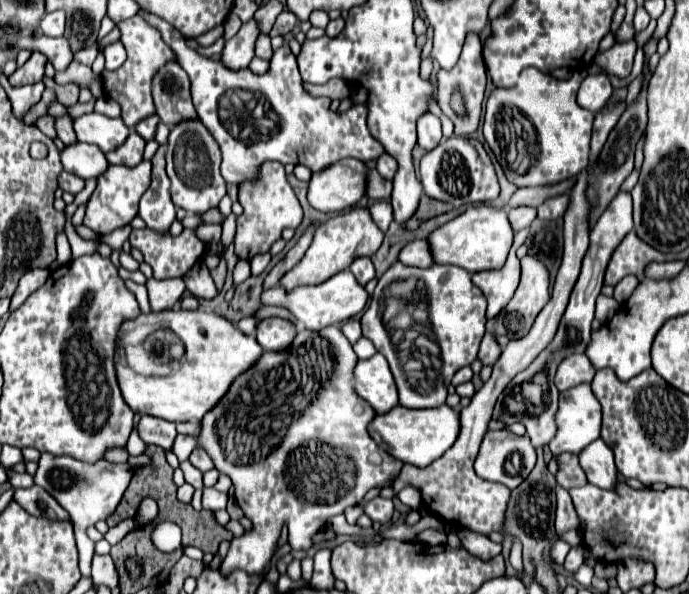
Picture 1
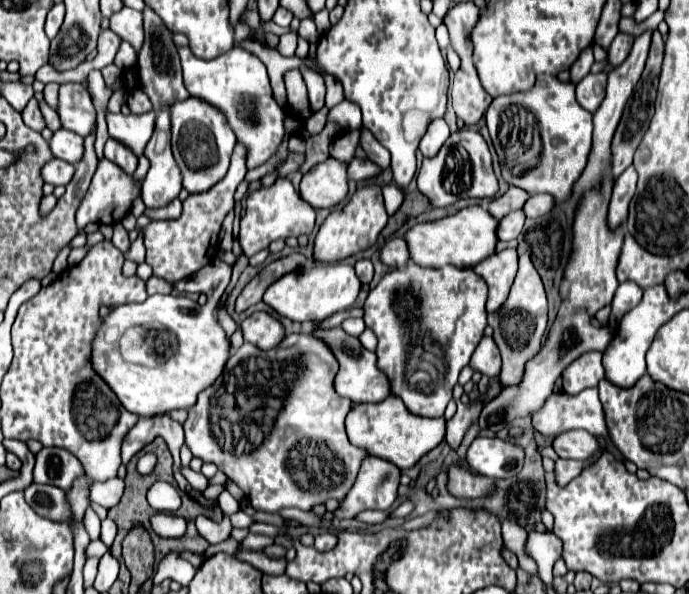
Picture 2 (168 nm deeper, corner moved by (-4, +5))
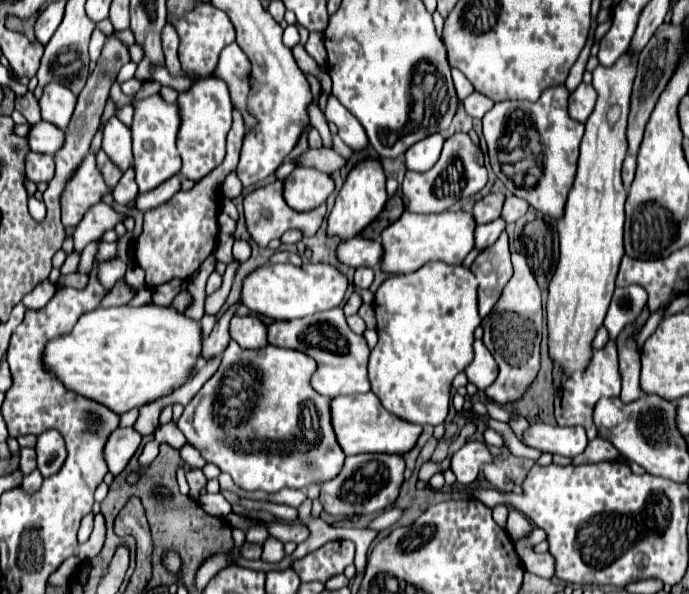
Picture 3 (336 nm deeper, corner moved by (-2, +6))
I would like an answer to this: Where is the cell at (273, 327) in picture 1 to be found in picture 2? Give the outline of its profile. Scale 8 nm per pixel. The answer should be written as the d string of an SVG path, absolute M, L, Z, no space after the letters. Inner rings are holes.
M265 311L249 315L241 323L241 329L243 329L245 341L249 341L261 349L273 349L285 339L283 323Z

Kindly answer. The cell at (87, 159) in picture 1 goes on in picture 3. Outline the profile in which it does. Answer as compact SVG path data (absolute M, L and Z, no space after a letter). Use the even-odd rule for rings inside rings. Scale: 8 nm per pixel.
M37 122L29 128L27 142L33 152L55 154L59 144L63 144L63 130L55 128L51 122Z

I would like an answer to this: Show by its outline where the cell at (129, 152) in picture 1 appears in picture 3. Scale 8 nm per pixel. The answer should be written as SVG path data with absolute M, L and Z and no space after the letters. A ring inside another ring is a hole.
M97 152L97 168L99 168L99 172L103 174L103 180L105 180L105 184L113 190L115 186L117 186L117 182L119 182L119 178L121 178L121 170L115 166L115 164L111 164L111 160L107 160L107 154L105 152Z

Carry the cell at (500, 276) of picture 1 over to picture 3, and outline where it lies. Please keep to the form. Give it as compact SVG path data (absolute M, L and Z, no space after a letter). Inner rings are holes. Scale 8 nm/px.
M507 232L499 236L495 244L479 252L475 262L471 264L471 272L477 278L477 300L479 300L479 316L485 318L495 302L499 300L505 284L513 276L511 258L509 258L509 244L507 244Z

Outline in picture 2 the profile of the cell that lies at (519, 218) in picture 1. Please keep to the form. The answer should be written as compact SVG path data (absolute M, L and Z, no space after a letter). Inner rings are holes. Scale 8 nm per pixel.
M521 209L505 215L499 221L499 227L497 227L499 241L513 241L513 239L517 239L519 233L523 231L523 225L525 225L525 213Z

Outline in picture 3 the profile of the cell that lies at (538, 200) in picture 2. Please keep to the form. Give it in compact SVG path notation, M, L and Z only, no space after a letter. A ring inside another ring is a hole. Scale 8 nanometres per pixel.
M509 194L509 196L505 198L505 202L503 202L503 208L501 208L501 216L499 216L499 218L505 220L507 224L511 224L511 222L519 220L519 218L527 212L527 208L529 208L529 204L527 204L525 200Z

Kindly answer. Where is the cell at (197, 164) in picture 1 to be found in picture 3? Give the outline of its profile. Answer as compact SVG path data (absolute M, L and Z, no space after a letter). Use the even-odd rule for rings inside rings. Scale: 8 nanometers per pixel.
M215 76L203 78L197 80L191 86L191 90L181 92L177 102L183 116L179 128L179 140L177 140L177 148L183 158L181 174L189 180L201 180L213 168L217 168L225 156L225 138L231 128L231 108L233 108L229 88L223 80Z

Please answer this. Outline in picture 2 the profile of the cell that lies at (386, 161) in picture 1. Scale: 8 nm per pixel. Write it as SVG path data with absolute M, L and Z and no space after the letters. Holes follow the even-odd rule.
M365 127L361 129L361 147L365 149L365 153L367 153L367 157L373 161L373 163L377 163L379 167L383 167L383 169L387 169L389 165L391 165L391 153L373 137L373 133L369 133Z

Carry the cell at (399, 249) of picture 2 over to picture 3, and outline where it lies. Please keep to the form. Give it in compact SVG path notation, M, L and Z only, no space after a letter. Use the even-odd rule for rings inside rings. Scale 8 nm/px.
M355 236L349 240L341 240L335 250L335 256L341 264L353 266L353 268L359 268L359 266L377 268L379 260L383 256L383 250L377 240L367 240L367 238Z

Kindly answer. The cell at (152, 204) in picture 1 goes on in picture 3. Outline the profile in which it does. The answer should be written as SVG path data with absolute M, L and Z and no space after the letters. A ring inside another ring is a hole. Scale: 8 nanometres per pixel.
M159 94L143 100L133 100L135 108L133 124L131 124L131 140L133 140L133 168L137 174L139 192L149 192L155 186L163 184L171 176L181 170L181 156L177 152L177 132L181 124L181 114L177 104L167 104Z

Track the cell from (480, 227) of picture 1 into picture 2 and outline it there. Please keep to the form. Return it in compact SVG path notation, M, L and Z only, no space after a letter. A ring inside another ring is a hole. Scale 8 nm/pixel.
M471 205L451 217L443 217L431 223L417 223L405 233L405 239L409 241L411 261L421 267L443 267L449 263L457 267L475 267L479 261L485 261L495 253L497 227L499 219L495 219L485 207Z

